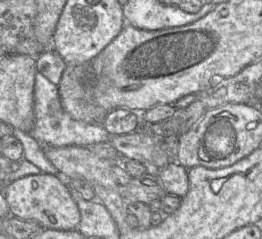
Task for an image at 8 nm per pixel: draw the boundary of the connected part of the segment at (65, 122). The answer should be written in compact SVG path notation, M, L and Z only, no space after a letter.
M36 72L35 74L35 84L34 84L34 114L35 114L35 125L33 130L28 133L30 134L41 146L53 146L53 147L63 147L63 146L69 146L69 145L78 145L78 146L87 146L90 144L100 143L100 142L107 142L110 140L112 136L117 135L111 135L108 133L108 131L105 129L103 125L100 124L88 124L82 121L76 121L74 120L68 113L64 111L62 108L60 97L59 97L59 89L58 85L53 84L50 82L46 77L44 77L41 73Z

